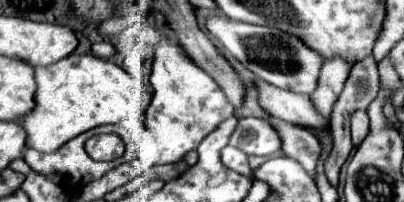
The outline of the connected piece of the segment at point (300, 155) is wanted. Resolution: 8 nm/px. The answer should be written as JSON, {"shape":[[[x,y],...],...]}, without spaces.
{"shape":[[[269,116],[269,120],[273,120],[275,128],[279,128],[279,136],[283,138],[283,154],[297,160],[311,176],[315,176],[315,164],[321,156],[321,144],[317,138],[305,128],[299,128],[285,120],[277,120],[273,116]]]}

